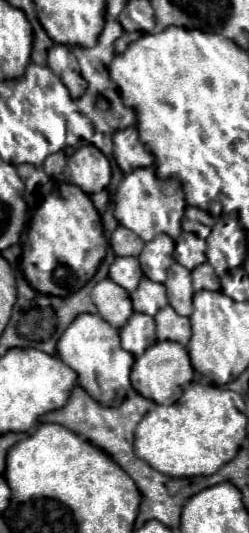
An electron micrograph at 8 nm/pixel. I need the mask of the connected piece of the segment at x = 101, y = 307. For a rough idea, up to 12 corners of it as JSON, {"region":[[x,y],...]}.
{"region":[[108,277],[94,285],[100,317],[120,329],[134,313],[128,291]]}

